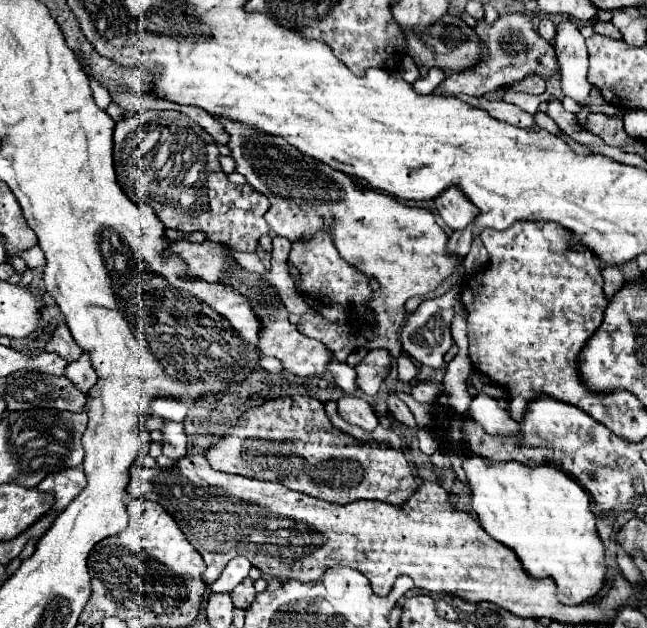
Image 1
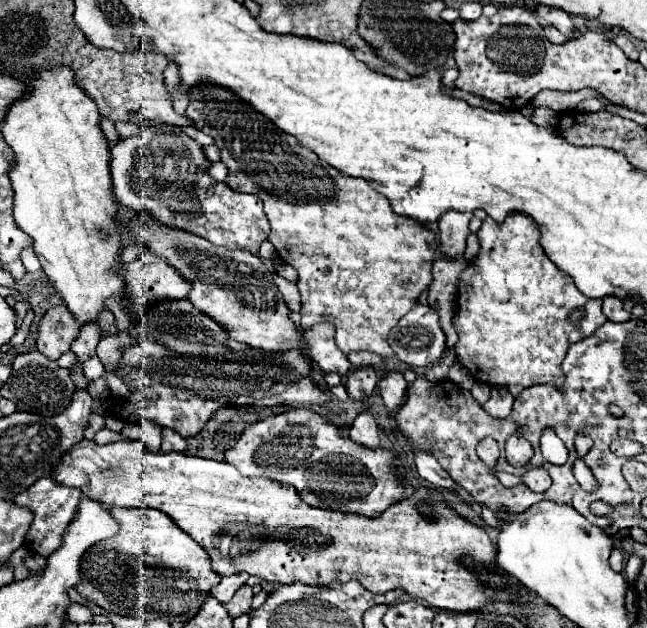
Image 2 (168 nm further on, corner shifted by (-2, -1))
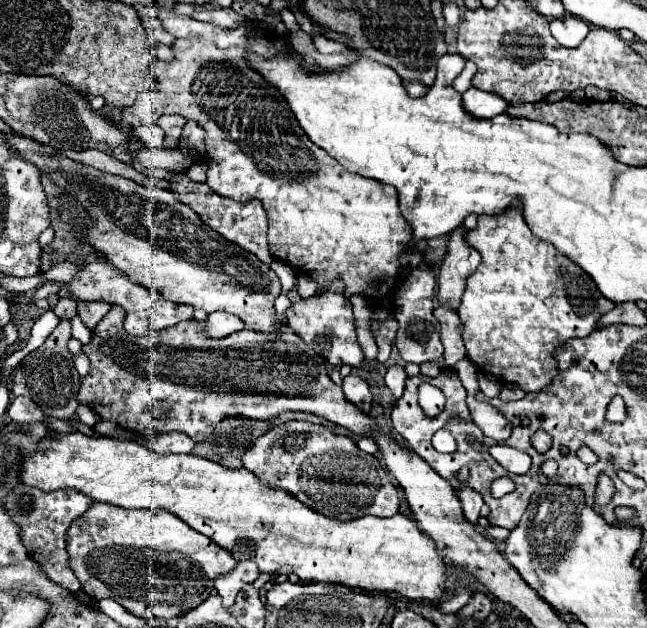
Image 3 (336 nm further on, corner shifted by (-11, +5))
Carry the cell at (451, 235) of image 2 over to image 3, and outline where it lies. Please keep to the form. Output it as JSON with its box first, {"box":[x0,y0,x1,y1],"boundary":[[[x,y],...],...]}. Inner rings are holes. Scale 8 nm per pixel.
{"box":[436,226,480,308],"boundary":[[[458,226],[456,230],[452,230],[452,234],[448,234],[448,250],[438,276],[436,298],[440,304],[448,304],[452,308],[460,306],[466,278],[480,264],[478,250],[472,250],[472,246],[468,246],[468,240],[464,238],[466,232],[468,230],[464,226]]]}

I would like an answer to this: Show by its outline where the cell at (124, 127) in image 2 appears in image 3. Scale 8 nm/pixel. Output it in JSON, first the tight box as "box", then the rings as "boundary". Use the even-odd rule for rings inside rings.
{"box":[132,126,164,148],"boundary":[[[138,126],[138,128],[132,128],[132,134],[136,134],[150,148],[164,146],[164,132],[160,130],[160,126]]]}

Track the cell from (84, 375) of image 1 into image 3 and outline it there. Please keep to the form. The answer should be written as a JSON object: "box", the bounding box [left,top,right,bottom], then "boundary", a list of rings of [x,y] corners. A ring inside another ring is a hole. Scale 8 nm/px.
{"box":[78,302,110,330],"boundary":[[[80,302],[78,304],[78,316],[82,318],[82,322],[88,330],[94,330],[96,324],[104,318],[104,314],[108,310],[110,310],[110,304],[106,304],[106,302]]]}

